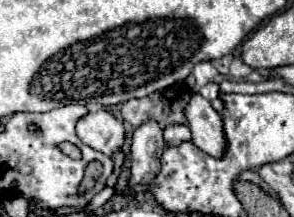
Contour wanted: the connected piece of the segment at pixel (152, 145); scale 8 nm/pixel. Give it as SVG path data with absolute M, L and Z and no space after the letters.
M155 119L141 123L131 141L131 183L149 183L159 173L159 153L163 153L163 129Z

